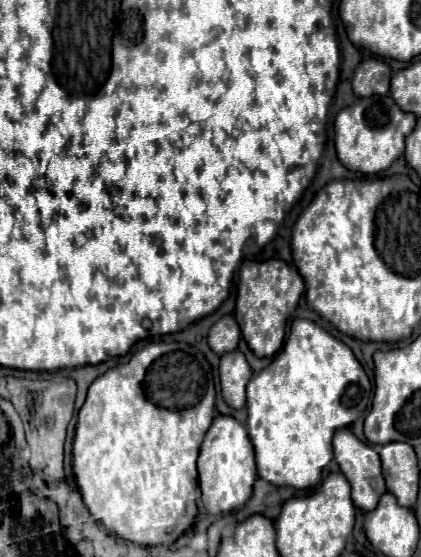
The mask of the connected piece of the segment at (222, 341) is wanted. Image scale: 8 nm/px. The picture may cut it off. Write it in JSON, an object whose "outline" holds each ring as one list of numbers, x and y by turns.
{"outline":[[224,315,222,319,218,319,208,333,208,345,218,355,234,351,238,347,238,341,240,341,240,327,236,325,234,315]]}

